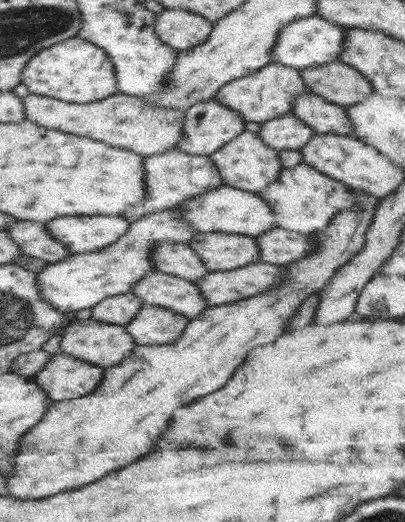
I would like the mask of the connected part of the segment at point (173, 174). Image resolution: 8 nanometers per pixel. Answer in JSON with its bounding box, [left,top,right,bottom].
[122,149,226,224]

